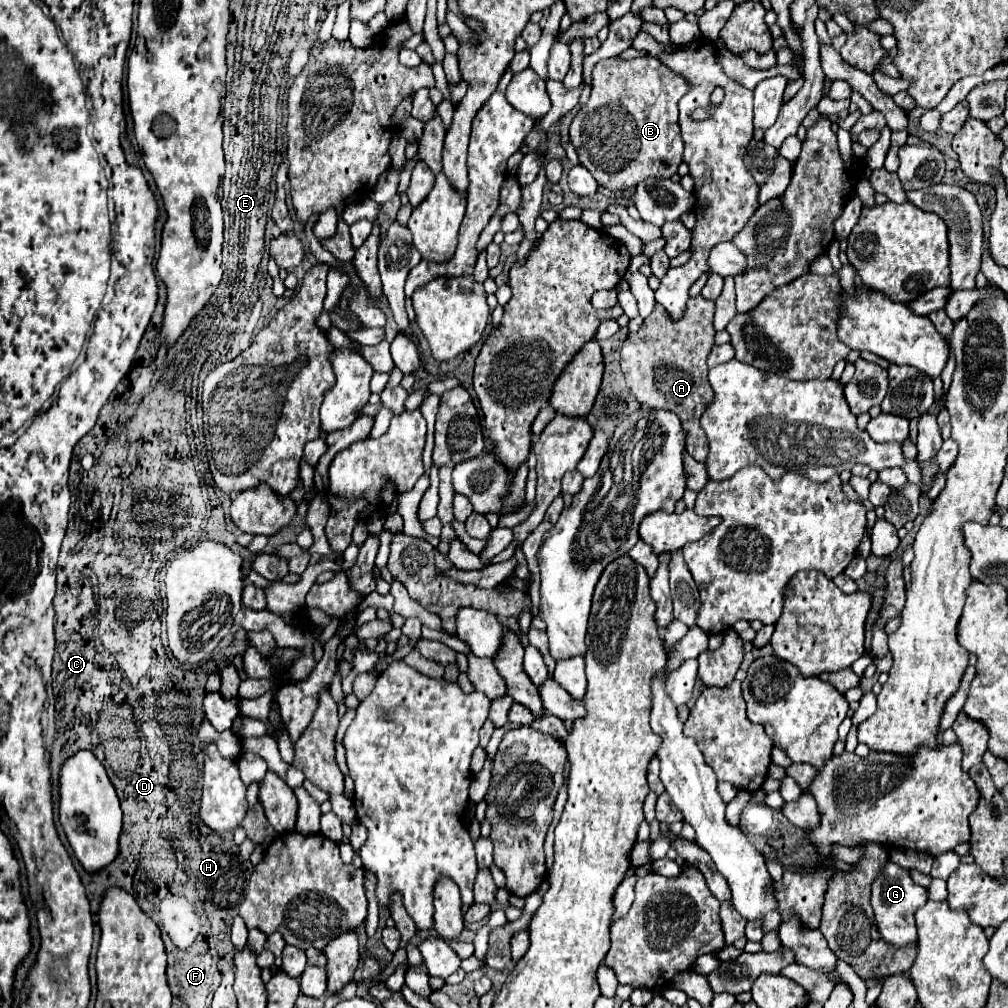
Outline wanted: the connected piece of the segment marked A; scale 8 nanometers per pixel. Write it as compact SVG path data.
M696 295L688 299L680 321L672 321L672 317L666 315L666 309L656 303L652 315L644 319L642 329L630 333L620 351L622 373L628 389L642 405L672 411L680 417L686 433L686 451L696 461L706 461L708 455L708 437L704 437L704 429L700 429L700 417L712 403L706 357L714 347L714 335L714 303L702 295Z

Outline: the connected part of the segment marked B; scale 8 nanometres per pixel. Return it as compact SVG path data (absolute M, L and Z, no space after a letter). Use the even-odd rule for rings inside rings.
M652 55L600 61L592 69L590 101L570 125L570 141L580 165L594 177L604 177L604 187L614 193L636 189L644 177L670 179L682 163L684 143L678 127L678 101L686 91L684 77Z

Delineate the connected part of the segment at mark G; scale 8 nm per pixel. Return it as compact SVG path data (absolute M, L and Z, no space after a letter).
M892 861L886 863L884 873L872 883L872 907L876 915L878 933L884 941L888 941L894 947L914 947L918 943L914 913L918 907L926 903L928 903L928 889L916 885L910 879L908 871Z

